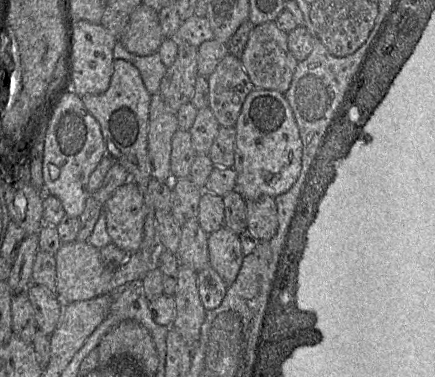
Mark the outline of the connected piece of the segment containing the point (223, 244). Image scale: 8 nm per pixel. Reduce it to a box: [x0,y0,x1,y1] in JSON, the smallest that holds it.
[208,227,244,286]

